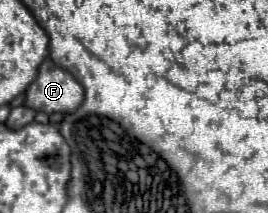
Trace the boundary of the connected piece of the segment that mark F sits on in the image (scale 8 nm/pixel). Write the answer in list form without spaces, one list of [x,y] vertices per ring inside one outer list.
[[[51,58],[41,62],[37,78],[25,92],[25,106],[47,114],[71,112],[81,104],[81,100],[81,84],[67,70],[55,66]]]

